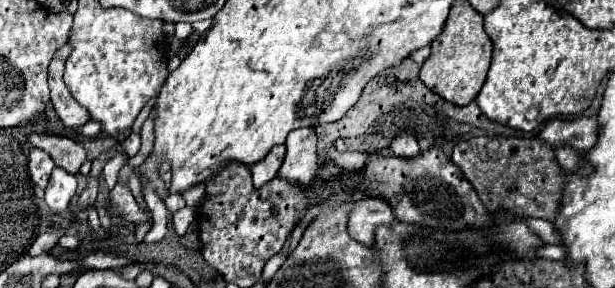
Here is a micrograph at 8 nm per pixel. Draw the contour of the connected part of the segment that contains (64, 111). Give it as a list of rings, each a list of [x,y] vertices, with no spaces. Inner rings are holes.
[[[65,44],[63,48],[59,48],[49,64],[49,90],[51,90],[51,104],[57,112],[57,116],[61,118],[61,122],[68,128],[77,128],[85,122],[89,122],[89,114],[83,106],[79,106],[75,102],[75,98],[71,96],[71,92],[67,90],[65,82],[63,82],[63,64],[65,58],[69,56],[71,48],[69,44]]]

